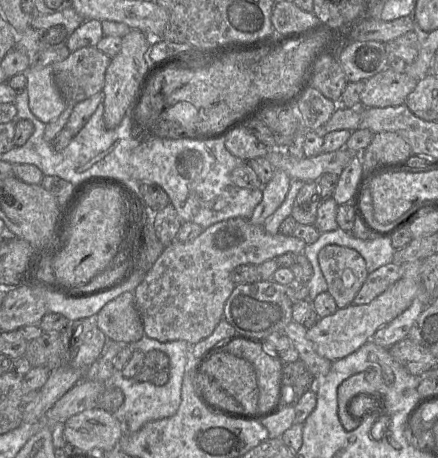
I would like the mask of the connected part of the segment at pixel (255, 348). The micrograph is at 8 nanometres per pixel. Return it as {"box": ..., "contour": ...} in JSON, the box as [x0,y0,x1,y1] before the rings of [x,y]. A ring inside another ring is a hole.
{"box":[223,340,282,409],"contour":[[[245,340],[233,341],[223,352],[243,358],[252,364],[259,388],[258,409],[270,409],[282,389],[282,362],[279,356],[272,356],[265,346]]]}

